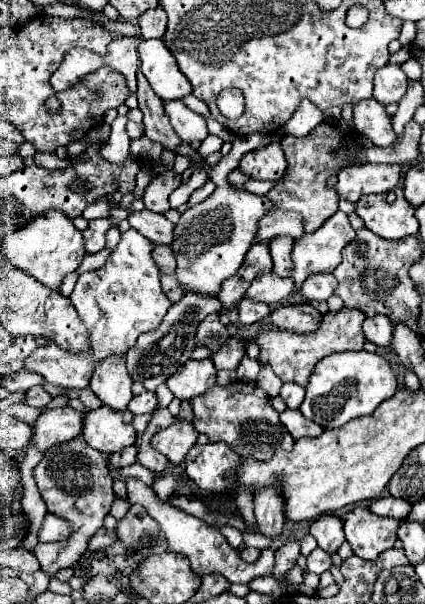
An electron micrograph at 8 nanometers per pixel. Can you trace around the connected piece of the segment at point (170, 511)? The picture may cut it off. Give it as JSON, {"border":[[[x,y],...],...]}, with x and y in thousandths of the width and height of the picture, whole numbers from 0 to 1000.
{"border":[[[299,795],[299,815],[304,815],[304,831],[332,834],[346,844],[346,851],[360,854],[360,861],[374,868],[384,887],[393,891],[398,911],[440,921],[445,930],[449,930],[449,940],[468,954],[482,954],[482,950],[520,950],[534,960],[544,960],[548,967],[586,967],[586,960],[600,957],[600,954],[633,954],[638,950],[642,927],[647,927],[642,907],[624,907],[614,914],[614,921],[609,921],[605,930],[576,934],[562,924],[562,914],[539,904],[539,897],[529,894],[529,887],[511,874],[501,874],[501,871],[482,868],[478,861],[468,861],[459,854],[445,854],[445,851],[435,851],[435,848],[398,838],[393,831],[374,828],[365,821],[365,815],[346,801],[336,801],[332,795]]]}

